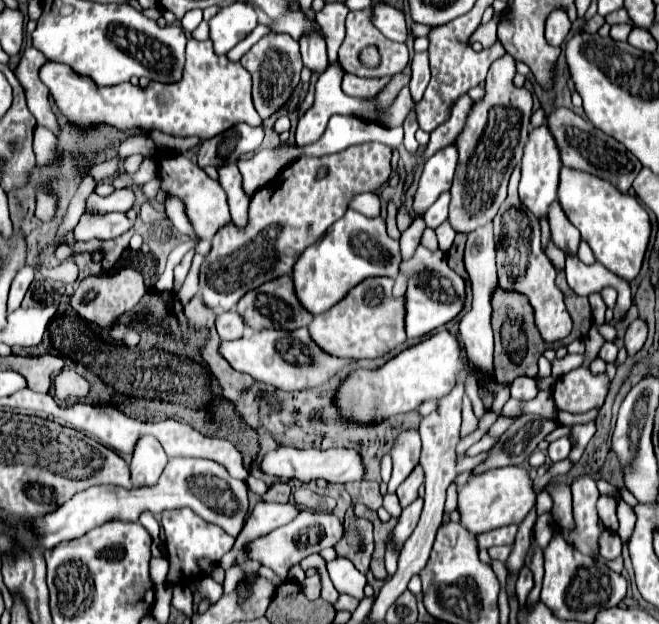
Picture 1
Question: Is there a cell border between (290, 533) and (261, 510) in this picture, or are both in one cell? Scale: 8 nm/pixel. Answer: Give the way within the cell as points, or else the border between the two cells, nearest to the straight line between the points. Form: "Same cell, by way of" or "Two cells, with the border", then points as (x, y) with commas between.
Two cells, with the border (244, 550), (244, 545), (247, 542), (265, 536), (265, 534), (272, 532), (275, 528), (288, 524), (297, 517), (300, 510)

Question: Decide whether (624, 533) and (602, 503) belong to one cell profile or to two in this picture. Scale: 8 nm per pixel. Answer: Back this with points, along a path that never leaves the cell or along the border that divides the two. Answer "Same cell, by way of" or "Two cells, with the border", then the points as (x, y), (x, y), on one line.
Two cells, with the border (616, 496), (618, 500), (616, 513), (619, 522), (619, 528), (617, 533)

